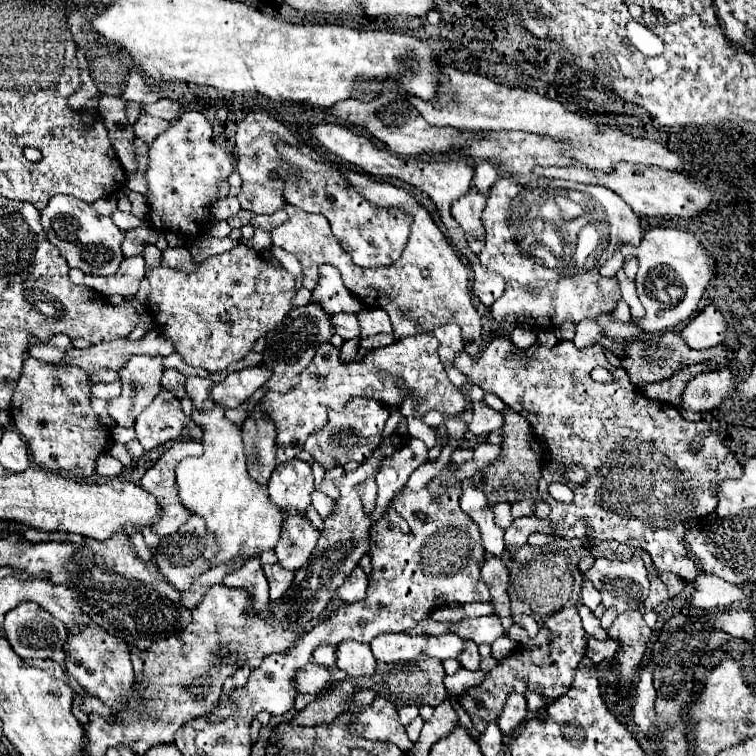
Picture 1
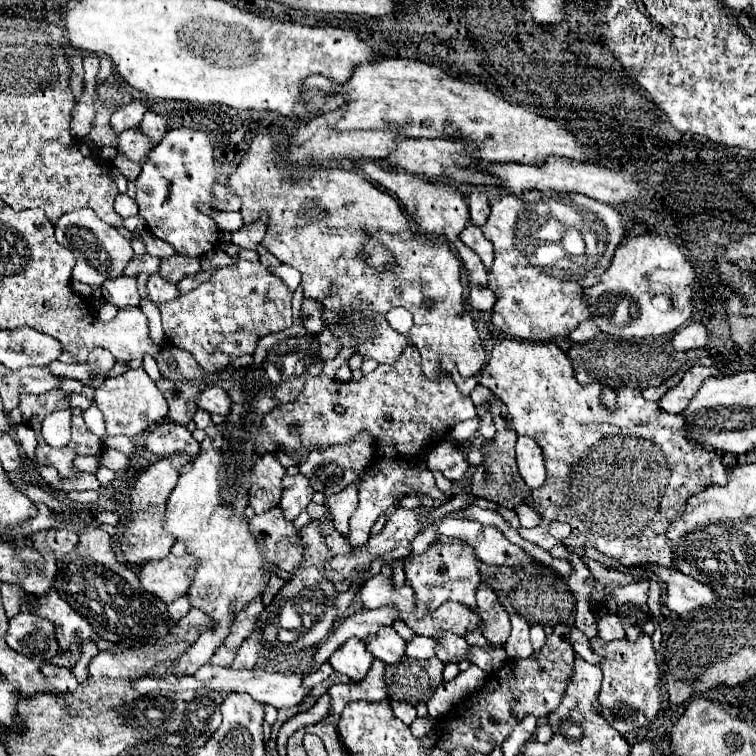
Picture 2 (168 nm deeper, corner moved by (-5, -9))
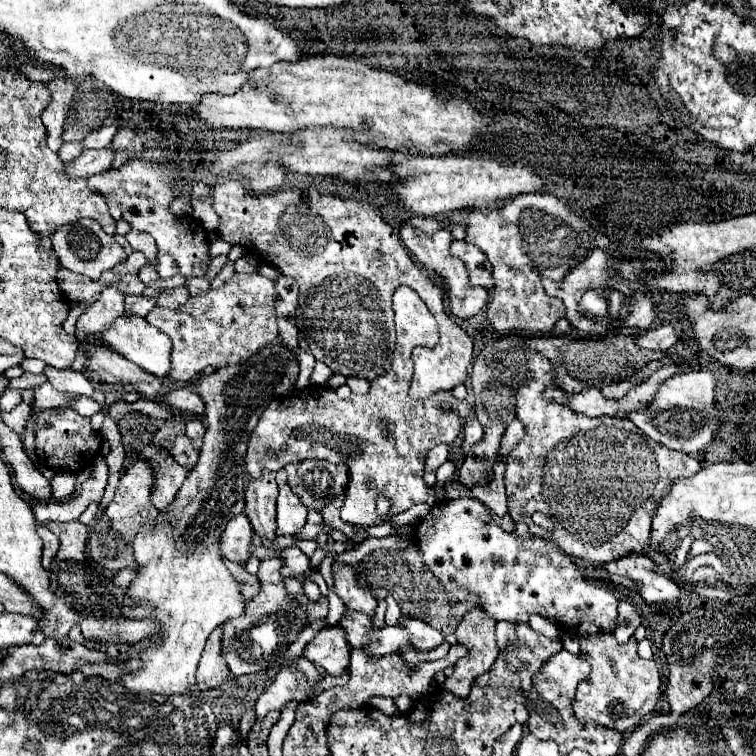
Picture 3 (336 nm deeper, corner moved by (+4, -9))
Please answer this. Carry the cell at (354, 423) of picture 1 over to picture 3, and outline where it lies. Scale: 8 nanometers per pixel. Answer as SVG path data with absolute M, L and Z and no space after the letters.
M302 460L288 464L288 484L294 488L302 504L322 510L332 496L342 494L348 486L346 464L330 464L328 460Z

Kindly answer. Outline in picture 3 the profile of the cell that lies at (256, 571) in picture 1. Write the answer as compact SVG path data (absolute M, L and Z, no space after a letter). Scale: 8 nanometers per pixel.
M218 626L210 634L210 638L206 642L206 648L202 652L202 660L198 664L196 680L198 680L198 686L202 690L220 686L230 674L226 662L222 660L222 650L220 648L222 648L222 626Z

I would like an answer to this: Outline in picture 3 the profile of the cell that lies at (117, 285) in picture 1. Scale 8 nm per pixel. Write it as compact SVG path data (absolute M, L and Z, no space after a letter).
M104 288L100 292L100 298L92 302L86 312L76 322L76 338L80 342L86 342L86 336L100 334L106 330L118 316L124 312L124 292L118 292L118 288Z

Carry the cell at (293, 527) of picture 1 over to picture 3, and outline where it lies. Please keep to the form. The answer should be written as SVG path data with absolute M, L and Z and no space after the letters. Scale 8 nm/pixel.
M244 514L232 518L228 524L226 524L226 530L220 538L220 544L222 544L222 554L232 560L232 562L238 562L238 564L246 564L248 558L252 556L250 552L250 546L252 546L252 526L248 522L248 518Z

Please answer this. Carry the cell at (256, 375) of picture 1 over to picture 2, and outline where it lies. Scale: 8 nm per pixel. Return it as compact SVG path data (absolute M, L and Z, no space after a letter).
M211 386L203 392L199 392L199 396L195 398L197 406L209 414L219 414L219 416L227 416L227 412L231 410L231 406L227 404L227 392L223 392L219 386Z

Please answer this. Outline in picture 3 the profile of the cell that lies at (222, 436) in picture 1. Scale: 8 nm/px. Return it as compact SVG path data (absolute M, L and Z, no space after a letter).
M164 510L164 518L160 522L156 522L150 512L142 512L142 516L144 526L132 542L134 558L140 568L126 594L152 604L152 616L160 620L160 634L164 634L164 640L162 646L154 650L142 650L140 658L144 668L122 676L122 684L134 694L188 694L190 686L196 682L196 666L210 632L226 620L242 616L246 600L240 592L238 580L224 564L220 542L198 552L180 552L174 542L174 524L178 524L178 514Z

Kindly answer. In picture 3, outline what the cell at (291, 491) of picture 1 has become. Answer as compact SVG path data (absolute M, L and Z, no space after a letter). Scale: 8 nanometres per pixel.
M288 484L280 486L278 496L278 514L276 514L276 534L278 536L292 536L306 524L308 508L298 500L298 496L290 490Z

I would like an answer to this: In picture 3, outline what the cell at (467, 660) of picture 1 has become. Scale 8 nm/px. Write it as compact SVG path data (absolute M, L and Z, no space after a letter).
M400 618L400 624L404 624L410 632L410 642L414 644L414 648L418 650L434 650L444 642L442 632L430 628L430 624L426 624L424 620L418 618Z

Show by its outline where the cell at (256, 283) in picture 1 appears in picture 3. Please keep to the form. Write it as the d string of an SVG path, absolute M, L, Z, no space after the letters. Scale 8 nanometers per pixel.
M234 272L224 286L192 296L178 310L156 306L148 312L148 324L172 340L172 368L168 376L176 382L186 382L210 366L224 368L240 364L258 348L272 342L278 336L274 296L274 282L270 278L258 272Z

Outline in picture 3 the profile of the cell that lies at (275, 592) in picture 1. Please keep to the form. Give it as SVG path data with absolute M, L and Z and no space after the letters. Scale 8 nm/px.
M226 560L226 566L228 566L228 570L230 570L234 578L242 584L242 594L244 594L244 598L246 598L246 600L254 600L254 596L256 596L258 590L260 590L260 582L256 575L249 574L242 565L230 560Z

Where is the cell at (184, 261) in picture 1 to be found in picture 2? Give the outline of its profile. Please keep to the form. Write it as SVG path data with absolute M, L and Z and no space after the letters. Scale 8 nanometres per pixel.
M155 274L155 276L149 278L149 282L147 282L147 292L149 292L149 300L153 300L155 304L169 302L169 300L173 300L173 298L179 296L177 284L163 280L159 274Z

